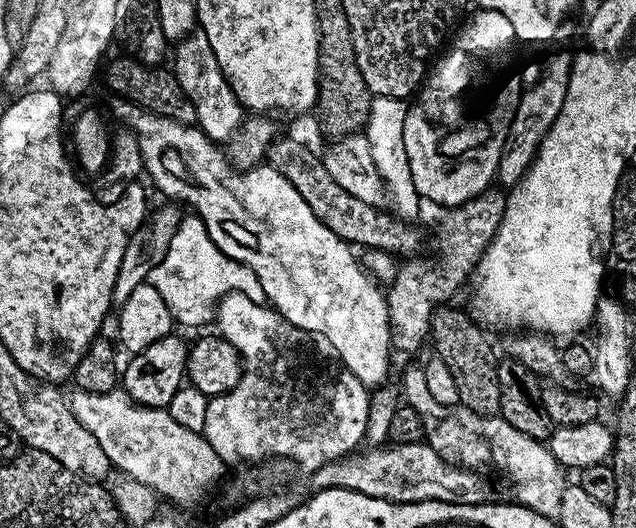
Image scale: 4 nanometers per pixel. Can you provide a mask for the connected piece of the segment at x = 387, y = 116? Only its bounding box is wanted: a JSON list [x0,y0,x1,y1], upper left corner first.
[366,96,422,219]

